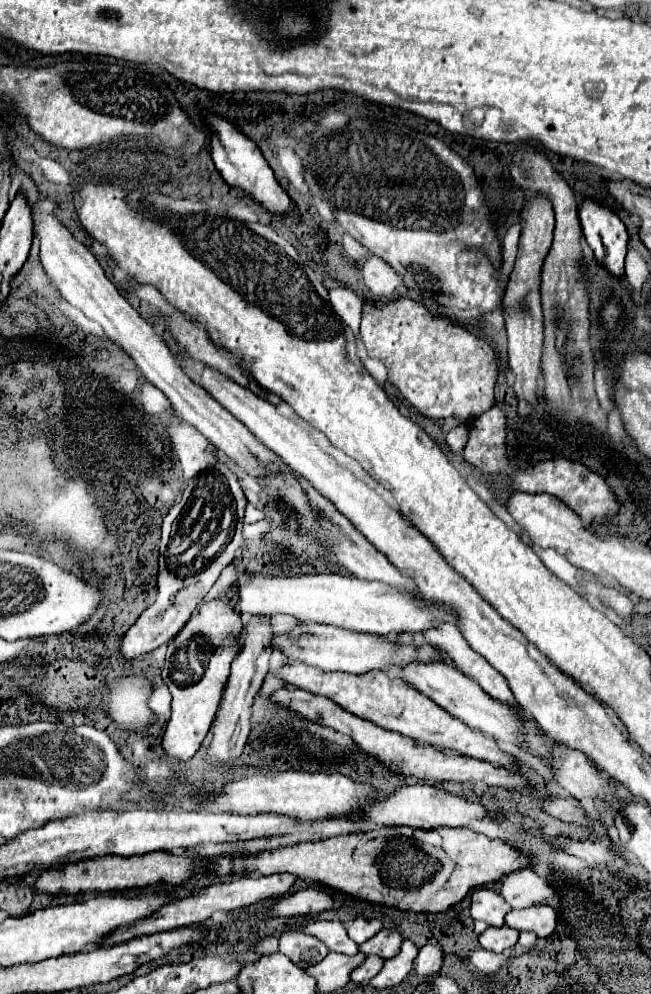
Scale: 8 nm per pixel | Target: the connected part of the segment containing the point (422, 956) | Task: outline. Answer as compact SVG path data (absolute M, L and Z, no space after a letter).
M425 945L419 949L419 955L415 959L415 973L419 977L431 977L441 969L443 963L443 951L439 945Z

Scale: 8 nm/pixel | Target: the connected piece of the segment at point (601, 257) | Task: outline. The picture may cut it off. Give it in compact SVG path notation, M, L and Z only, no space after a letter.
M583 197L579 203L579 219L583 235L593 249L597 261L615 277L623 277L629 241L623 221L613 211L589 197Z

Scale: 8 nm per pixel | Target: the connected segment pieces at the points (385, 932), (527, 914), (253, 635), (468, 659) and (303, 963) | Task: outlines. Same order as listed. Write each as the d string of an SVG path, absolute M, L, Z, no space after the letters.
M381 929L375 937L371 937L369 941L365 941L359 951L363 955L379 955L383 959L395 957L399 953L399 947L403 943L403 937L397 931L389 931L389 929Z
M531 905L527 909L513 909L507 913L505 923L519 931L533 931L539 937L549 937L559 921L559 913L551 905Z
M249 615L247 619L247 629L245 629L245 645L243 651L237 655L237 659L231 665L231 677L227 683L227 689L223 693L221 701L221 711L213 727L213 739L209 745L209 759L215 761L233 761L235 757L241 755L249 731L251 731L251 705L255 695L261 689L261 683L269 671L269 657L271 657L271 639L273 639L273 627L269 615Z
M439 625L439 629L429 629L427 633L423 633L423 639L431 641L435 649L443 649L443 653L447 653L467 677L475 679L485 693L499 701L509 701L511 705L517 705L507 679L467 645L455 625Z
M285 933L281 937L279 951L287 955L301 969L307 969L323 961L329 953L329 949L321 941L317 941L315 937L307 937L303 933Z

